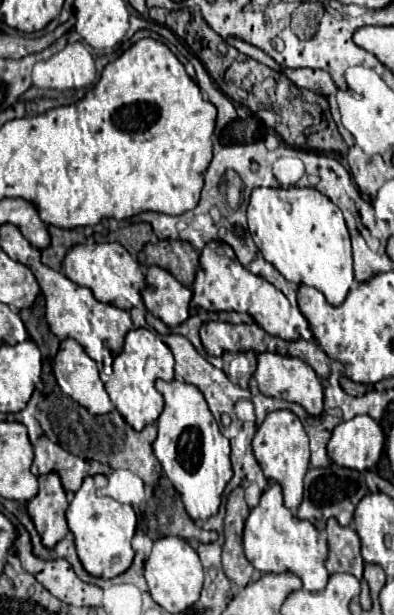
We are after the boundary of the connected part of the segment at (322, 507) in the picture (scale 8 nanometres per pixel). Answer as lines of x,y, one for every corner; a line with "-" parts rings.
328,466
328,468
310,468
304,480
304,500
298,508
298,518
308,520
314,526
322,528
330,516
334,516
340,526
348,526
354,514
356,504
370,492
376,492
374,484
368,484
366,474
342,466

